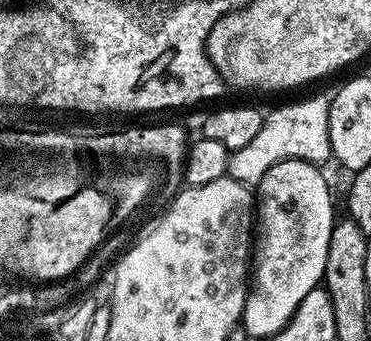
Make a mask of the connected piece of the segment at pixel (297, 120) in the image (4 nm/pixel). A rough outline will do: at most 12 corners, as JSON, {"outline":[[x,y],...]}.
{"outline":[[328,96],[283,105],[226,174],[257,183],[284,160],[330,160]]}

